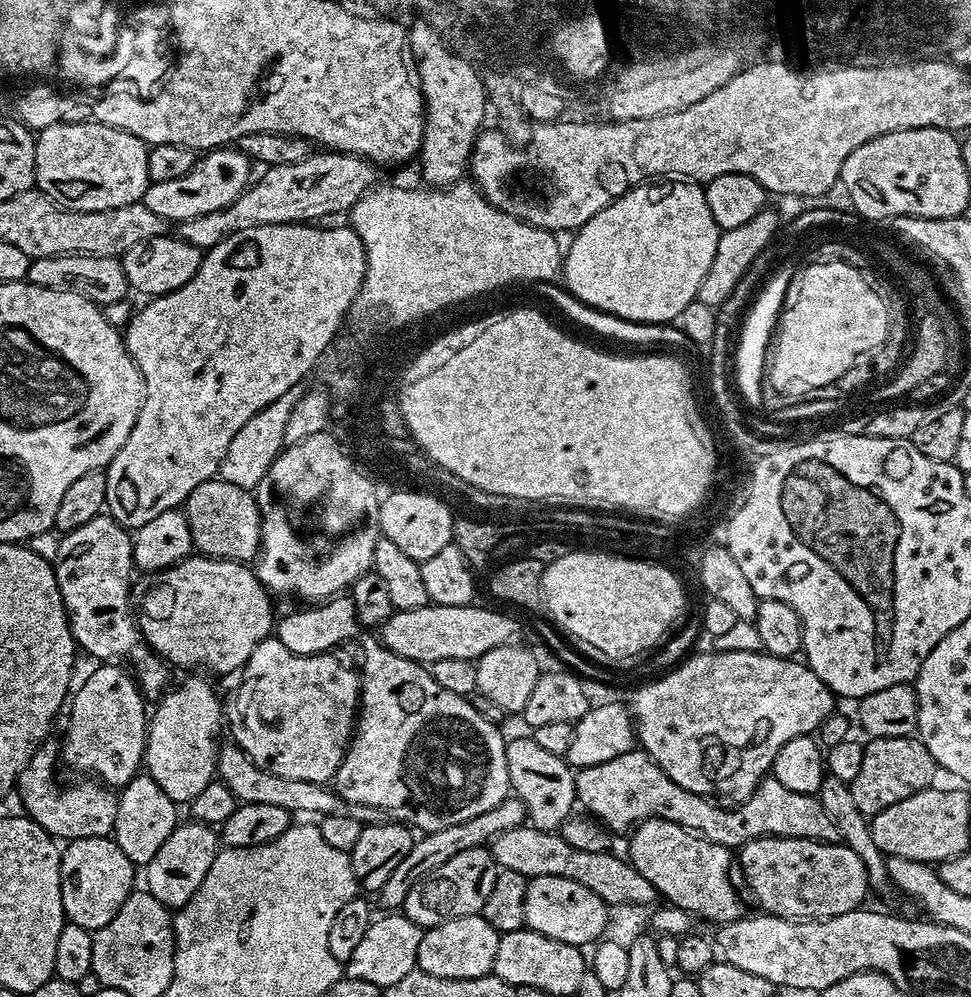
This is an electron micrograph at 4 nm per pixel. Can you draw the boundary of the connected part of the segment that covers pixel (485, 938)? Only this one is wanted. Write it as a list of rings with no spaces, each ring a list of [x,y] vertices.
[[[483,914],[454,918],[433,928],[425,928],[422,942],[418,942],[417,969],[434,978],[447,980],[473,980],[489,975],[494,966],[494,954],[498,954],[501,933],[486,922]]]

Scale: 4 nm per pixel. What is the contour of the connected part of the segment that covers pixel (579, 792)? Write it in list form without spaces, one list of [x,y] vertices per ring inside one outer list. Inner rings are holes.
[[[633,750],[622,754],[622,758],[601,762],[599,766],[586,766],[579,769],[576,772],[576,799],[579,807],[585,813],[591,814],[605,828],[616,834],[624,831],[627,833],[642,820],[665,820],[687,828],[689,832],[695,832],[697,836],[702,836],[705,840],[729,850],[739,850],[751,840],[757,840],[763,836],[820,840],[824,844],[841,843],[838,826],[834,826],[834,822],[830,822],[830,814],[826,814],[826,810],[822,810],[816,796],[797,794],[795,790],[782,786],[782,782],[775,780],[771,774],[760,781],[754,794],[750,794],[748,800],[741,800],[728,806],[732,808],[723,808],[720,805],[723,803],[717,802],[715,799],[699,796],[690,790],[682,790],[682,786],[678,786],[672,781],[643,750]]]

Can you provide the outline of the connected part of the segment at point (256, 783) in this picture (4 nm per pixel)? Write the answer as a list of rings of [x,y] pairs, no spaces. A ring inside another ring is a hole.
[[[234,742],[219,749],[216,758],[216,770],[218,778],[228,789],[236,795],[237,801],[245,804],[261,804],[262,806],[282,806],[293,814],[305,812],[305,817],[319,818],[330,814],[346,814],[346,818],[354,818],[359,824],[385,823],[386,813],[381,808],[355,804],[344,800],[339,792],[323,784],[314,782],[302,782],[298,778],[282,778],[262,770],[255,762],[245,754]]]

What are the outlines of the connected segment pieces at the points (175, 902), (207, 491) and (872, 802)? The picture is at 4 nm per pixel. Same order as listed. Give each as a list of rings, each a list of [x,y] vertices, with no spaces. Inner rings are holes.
[[[189,819],[187,823],[177,823],[170,838],[166,838],[166,842],[162,842],[158,854],[154,854],[154,858],[150,858],[150,862],[146,866],[147,892],[154,894],[154,898],[158,898],[158,902],[162,902],[170,910],[178,910],[182,906],[186,906],[186,902],[190,902],[190,898],[194,898],[194,894],[198,890],[198,886],[202,886],[206,874],[210,874],[210,866],[214,866],[217,852],[222,848],[217,829],[213,825],[200,824],[193,819]]]
[[[213,478],[202,482],[188,495],[186,511],[195,551],[216,560],[252,562],[260,551],[260,511],[249,489]]]
[[[915,735],[869,739],[864,744],[862,767],[850,785],[854,802],[864,816],[874,817],[886,810],[886,806],[894,806],[894,802],[902,802],[902,798],[910,798],[910,794],[933,787],[937,783],[936,772],[938,766],[930,750],[926,750],[926,746]]]

